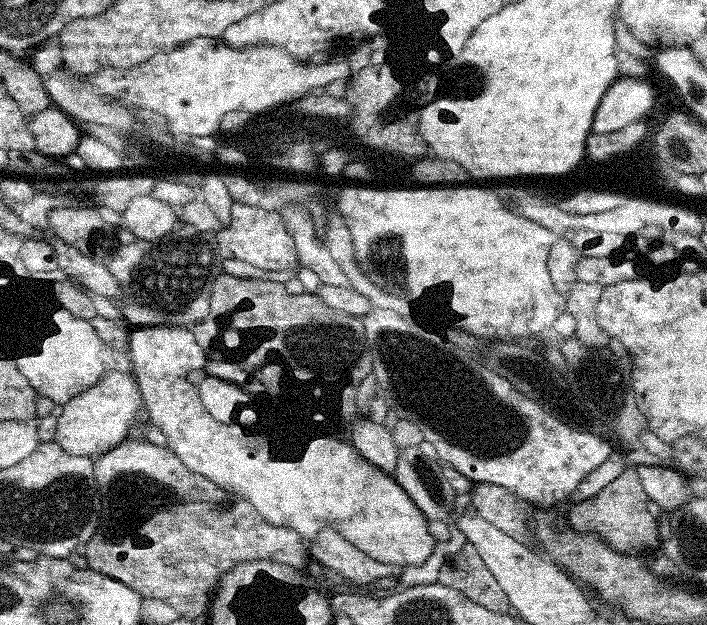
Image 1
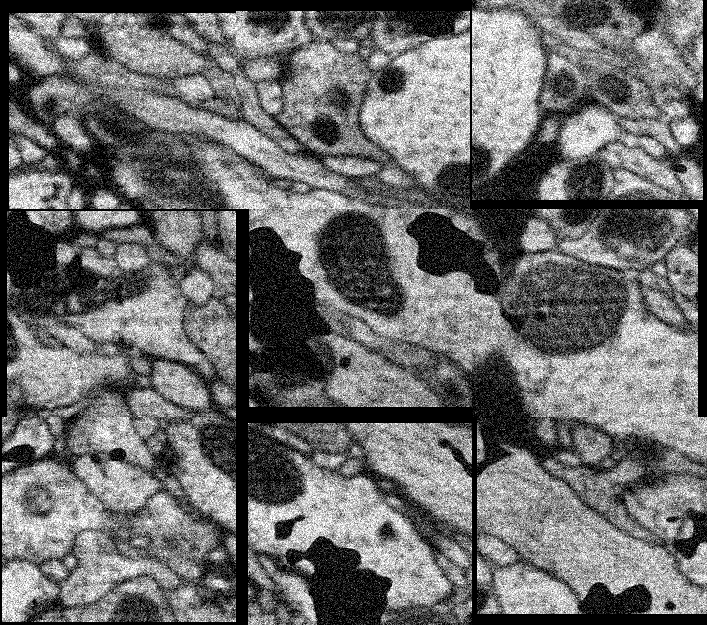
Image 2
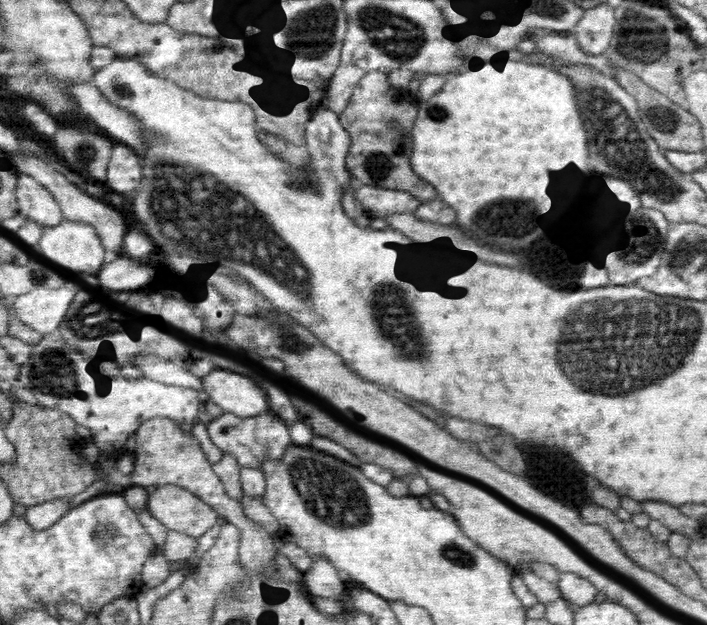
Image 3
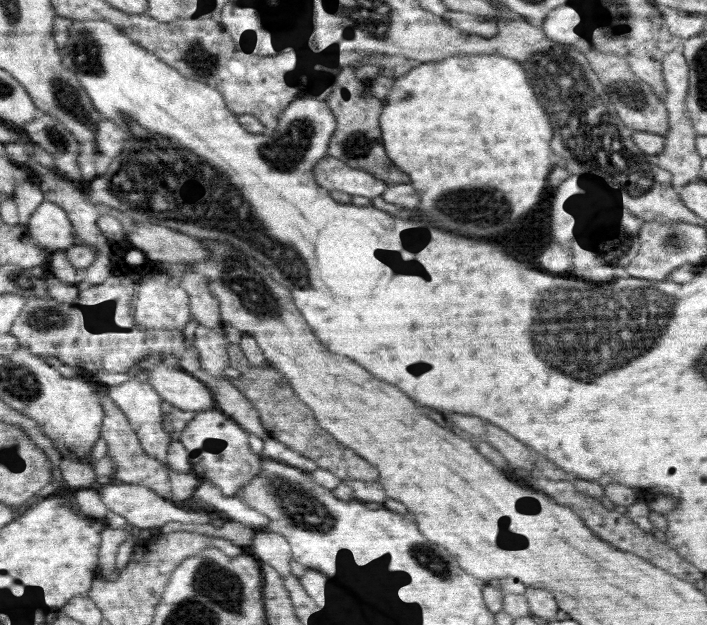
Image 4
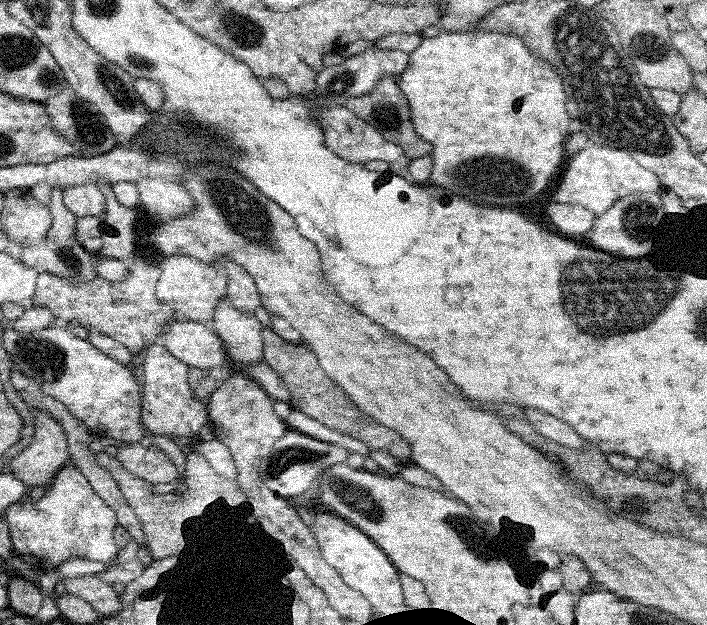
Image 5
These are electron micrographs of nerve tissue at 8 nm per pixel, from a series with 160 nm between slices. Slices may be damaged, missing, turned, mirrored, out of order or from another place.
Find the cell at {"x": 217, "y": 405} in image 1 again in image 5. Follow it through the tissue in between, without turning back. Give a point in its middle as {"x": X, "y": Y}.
{"x": 195, "y": 344}

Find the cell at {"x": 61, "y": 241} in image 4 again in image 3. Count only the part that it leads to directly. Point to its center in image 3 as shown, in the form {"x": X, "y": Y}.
{"x": 75, "y": 246}

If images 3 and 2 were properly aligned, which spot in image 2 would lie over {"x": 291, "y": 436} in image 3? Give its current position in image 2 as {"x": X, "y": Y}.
{"x": 219, "y": 417}

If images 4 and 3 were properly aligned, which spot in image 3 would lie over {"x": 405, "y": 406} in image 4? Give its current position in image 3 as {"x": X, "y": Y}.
{"x": 429, "y": 433}

